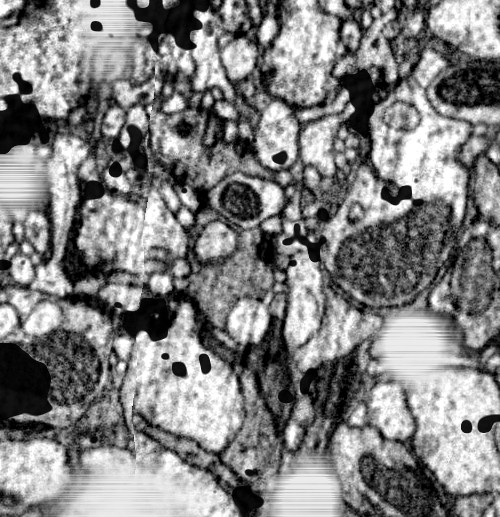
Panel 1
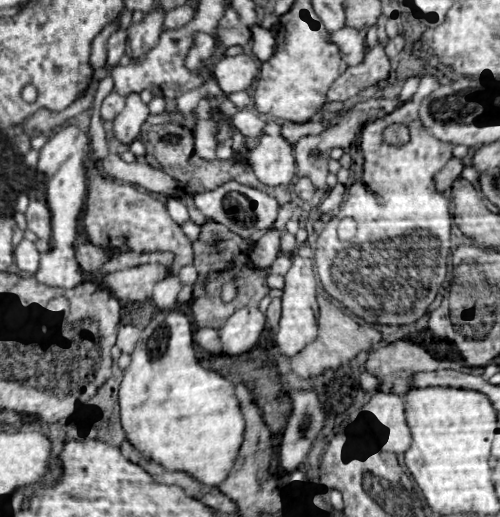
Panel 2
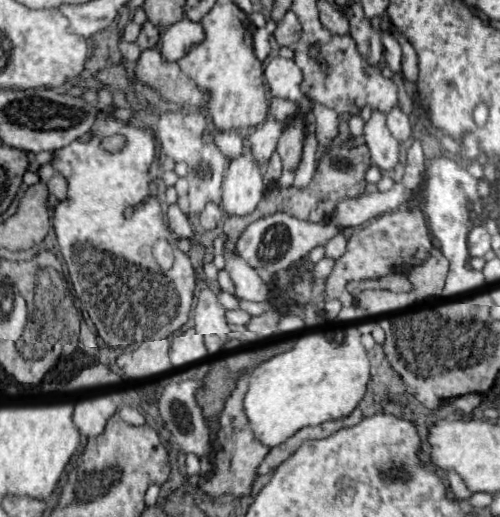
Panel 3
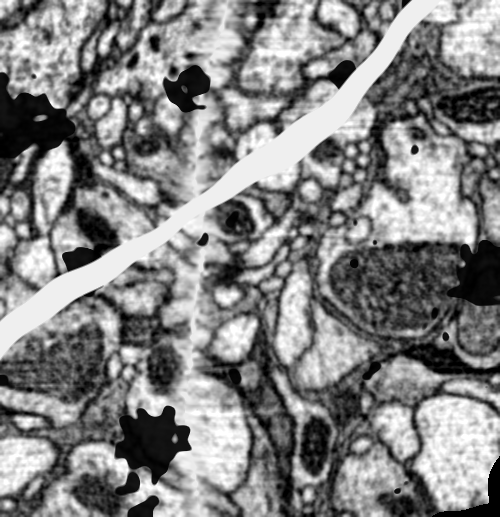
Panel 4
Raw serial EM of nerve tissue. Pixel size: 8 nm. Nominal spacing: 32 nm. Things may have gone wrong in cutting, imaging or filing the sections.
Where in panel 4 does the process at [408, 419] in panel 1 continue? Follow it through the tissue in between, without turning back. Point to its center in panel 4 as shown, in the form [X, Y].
[393, 422]

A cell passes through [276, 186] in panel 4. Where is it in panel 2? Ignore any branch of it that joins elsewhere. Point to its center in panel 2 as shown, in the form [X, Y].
[273, 164]

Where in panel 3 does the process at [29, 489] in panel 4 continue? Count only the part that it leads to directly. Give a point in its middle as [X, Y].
[460, 490]

